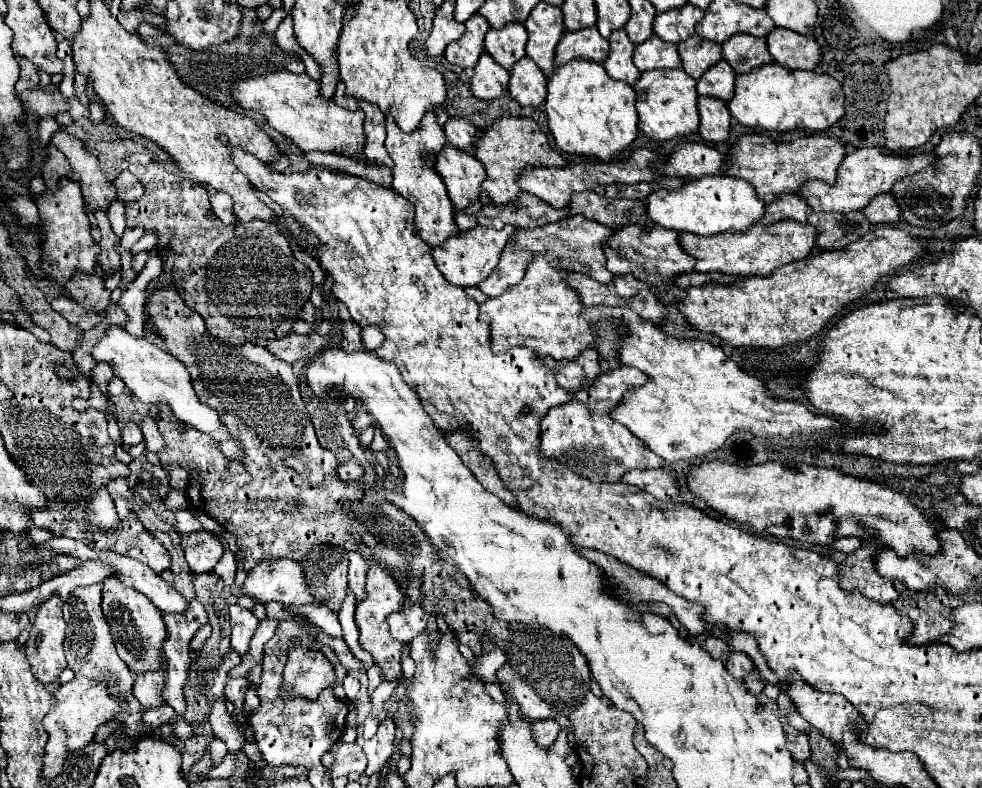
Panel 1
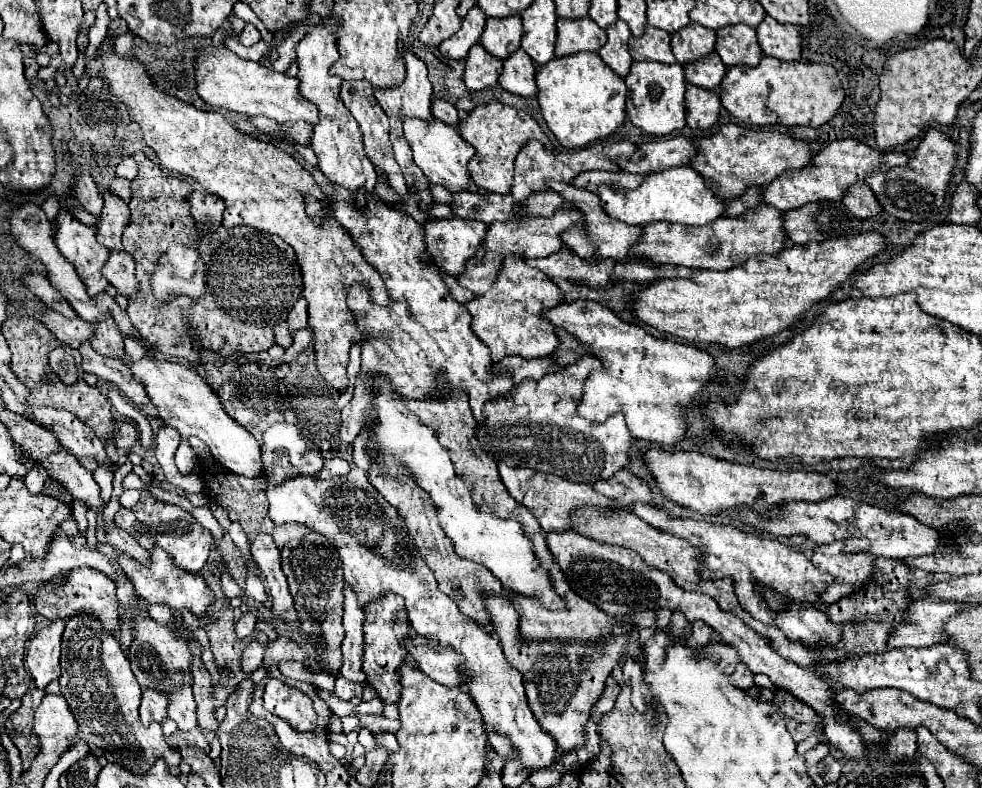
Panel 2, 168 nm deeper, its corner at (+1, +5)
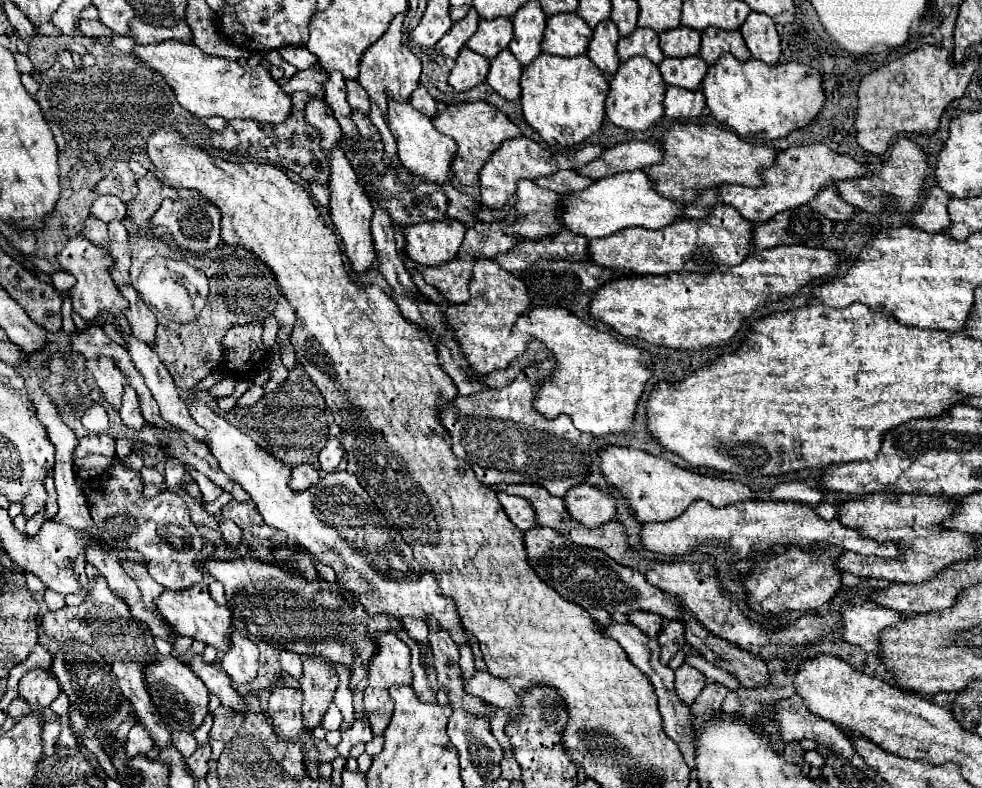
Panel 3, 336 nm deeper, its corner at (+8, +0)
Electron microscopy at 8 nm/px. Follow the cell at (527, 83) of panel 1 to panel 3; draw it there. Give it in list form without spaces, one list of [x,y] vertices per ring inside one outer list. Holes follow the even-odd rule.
[[[501,50],[493,60],[487,74],[487,84],[503,98],[515,100],[521,94],[519,78],[521,78],[521,64],[509,50]]]

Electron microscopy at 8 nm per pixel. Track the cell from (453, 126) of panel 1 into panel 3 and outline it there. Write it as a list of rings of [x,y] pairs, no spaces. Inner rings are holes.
[[[419,86],[413,94],[411,94],[411,106],[415,106],[421,114],[425,114],[425,116],[435,116],[437,114],[437,102],[433,100],[433,96],[427,92],[427,88],[425,86]]]

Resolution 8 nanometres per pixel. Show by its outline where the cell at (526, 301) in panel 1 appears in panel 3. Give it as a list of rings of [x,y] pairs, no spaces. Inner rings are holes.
[[[483,258],[473,264],[469,294],[469,302],[449,306],[445,310],[445,322],[451,326],[453,336],[459,342],[459,354],[477,374],[505,370],[513,358],[525,352],[527,342],[531,340],[531,336],[527,334],[511,332],[517,316],[529,308],[527,288],[507,270],[503,270],[497,262]]]

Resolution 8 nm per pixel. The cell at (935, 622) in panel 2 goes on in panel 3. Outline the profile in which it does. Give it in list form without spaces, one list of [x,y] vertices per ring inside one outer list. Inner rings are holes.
[[[849,606],[843,608],[843,632],[841,640],[859,646],[865,652],[879,652],[879,632],[891,624],[901,622],[901,616],[895,610],[887,608],[865,608],[865,606]]]

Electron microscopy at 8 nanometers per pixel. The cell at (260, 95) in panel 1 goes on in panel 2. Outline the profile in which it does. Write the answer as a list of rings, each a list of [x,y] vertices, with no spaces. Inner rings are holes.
[[[226,47],[200,51],[196,65],[196,79],[198,79],[196,85],[198,95],[214,107],[246,113],[250,117],[264,115],[278,123],[288,123],[288,121],[306,121],[310,125],[320,123],[320,113],[314,107],[314,103],[310,103],[300,95],[298,77],[288,77],[286,73],[272,71],[262,63],[242,59]]]

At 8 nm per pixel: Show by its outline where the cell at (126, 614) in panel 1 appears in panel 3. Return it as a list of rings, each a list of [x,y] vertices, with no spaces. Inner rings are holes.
[[[165,656],[161,662],[147,666],[145,682],[163,722],[171,732],[175,730],[195,732],[203,724],[205,716],[209,714],[209,690],[203,684],[203,680],[199,680],[199,676],[191,672],[191,668],[187,668],[173,656]]]

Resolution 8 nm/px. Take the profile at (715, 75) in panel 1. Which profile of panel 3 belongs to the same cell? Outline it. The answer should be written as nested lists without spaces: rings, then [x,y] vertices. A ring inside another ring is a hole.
[[[699,56],[687,58],[665,58],[659,64],[659,72],[669,86],[679,86],[687,90],[699,90],[701,80],[707,72],[707,64]]]

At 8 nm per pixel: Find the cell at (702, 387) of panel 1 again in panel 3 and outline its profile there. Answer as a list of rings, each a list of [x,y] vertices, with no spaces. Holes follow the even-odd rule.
[[[531,308],[523,312],[513,332],[529,334],[539,340],[555,358],[557,368],[545,378],[535,394],[533,408],[545,418],[567,414],[573,426],[591,436],[619,434],[631,430],[637,400],[645,380],[651,376],[651,356],[631,344],[623,344],[609,332],[599,332],[581,322],[567,308]]]

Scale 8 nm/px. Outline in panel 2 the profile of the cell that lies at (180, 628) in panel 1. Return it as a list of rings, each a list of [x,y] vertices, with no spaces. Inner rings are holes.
[[[192,681],[182,687],[174,687],[168,699],[168,717],[178,723],[178,729],[190,731],[196,727],[196,701],[192,693]]]

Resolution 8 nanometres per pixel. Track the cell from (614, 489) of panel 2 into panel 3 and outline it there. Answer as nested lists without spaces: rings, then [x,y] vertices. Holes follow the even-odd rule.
[[[589,484],[571,488],[563,500],[569,516],[587,528],[603,526],[615,516],[615,498]]]

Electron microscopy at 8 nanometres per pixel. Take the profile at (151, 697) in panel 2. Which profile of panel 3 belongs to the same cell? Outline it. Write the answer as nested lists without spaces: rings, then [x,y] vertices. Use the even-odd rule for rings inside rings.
[[[137,722],[129,734],[127,734],[127,746],[125,746],[125,752],[127,756],[139,756],[139,754],[145,754],[153,748],[153,740],[149,736],[149,730]]]

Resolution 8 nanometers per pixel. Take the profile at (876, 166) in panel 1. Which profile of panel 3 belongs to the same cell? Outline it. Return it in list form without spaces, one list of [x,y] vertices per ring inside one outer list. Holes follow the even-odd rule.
[[[811,144],[811,146],[781,150],[775,156],[775,164],[771,168],[761,168],[759,174],[763,178],[761,188],[745,188],[745,186],[733,186],[733,184],[721,184],[717,188],[719,200],[723,204],[733,206],[739,214],[743,214],[745,220],[751,220],[753,224],[767,222],[777,212],[807,204],[819,192],[819,188],[831,184],[833,180],[865,176],[867,168],[855,162],[851,156],[843,156],[843,154],[829,150],[825,144]]]

